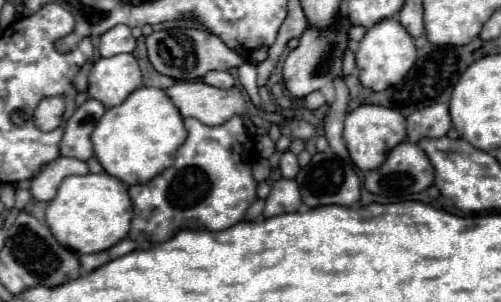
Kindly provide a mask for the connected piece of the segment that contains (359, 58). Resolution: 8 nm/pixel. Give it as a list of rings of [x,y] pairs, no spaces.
[[[386,18],[374,24],[360,40],[356,50],[356,66],[358,66],[360,82],[370,90],[386,90],[398,84],[414,66],[414,60],[416,60],[414,38],[406,34],[406,28],[396,18]]]

